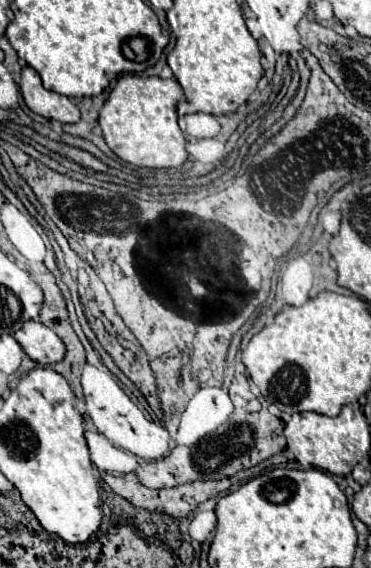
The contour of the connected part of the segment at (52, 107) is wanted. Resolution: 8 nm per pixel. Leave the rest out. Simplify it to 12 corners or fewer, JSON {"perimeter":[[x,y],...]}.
{"perimeter":[[33,67],[21,73],[21,93],[45,119],[77,123],[77,105],[47,91]]}

